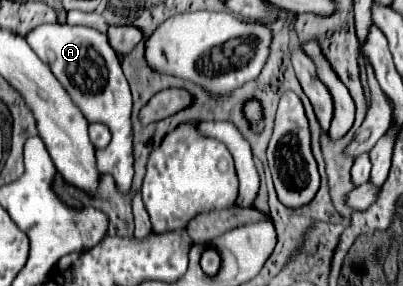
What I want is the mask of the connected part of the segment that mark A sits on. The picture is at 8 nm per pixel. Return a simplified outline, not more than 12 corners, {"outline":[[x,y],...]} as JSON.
{"outline":[[41,24],[27,44],[89,122],[119,192],[133,182],[131,92],[107,36]]}

